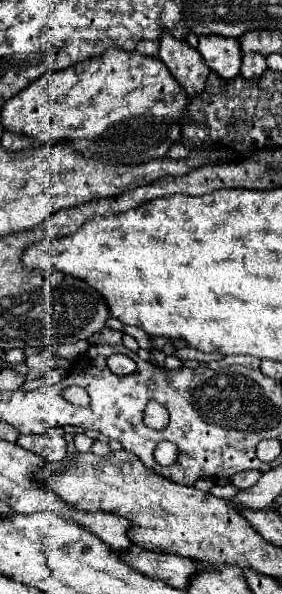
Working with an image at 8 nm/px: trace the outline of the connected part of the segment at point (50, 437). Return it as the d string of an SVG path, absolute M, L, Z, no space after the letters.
M52 428L44 436L18 436L16 444L42 456L46 462L60 462L66 458L66 440L62 428Z

